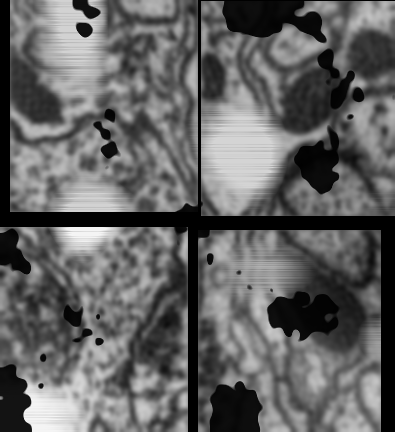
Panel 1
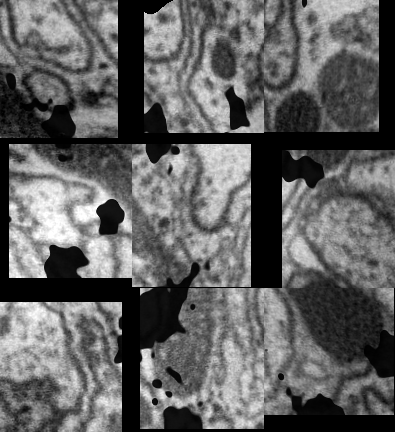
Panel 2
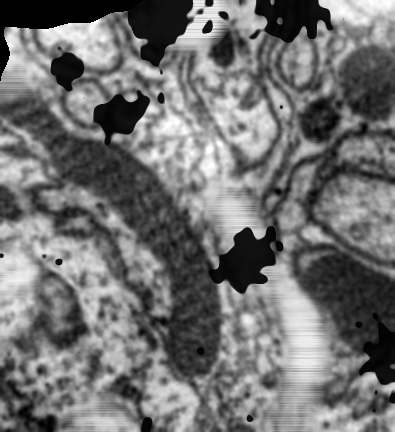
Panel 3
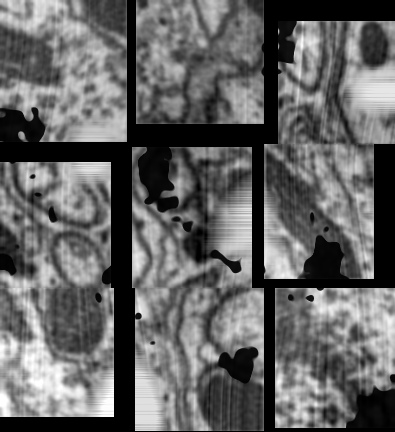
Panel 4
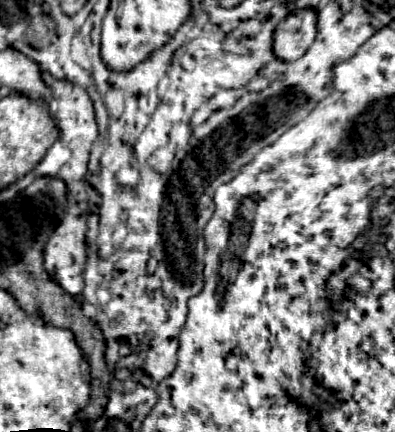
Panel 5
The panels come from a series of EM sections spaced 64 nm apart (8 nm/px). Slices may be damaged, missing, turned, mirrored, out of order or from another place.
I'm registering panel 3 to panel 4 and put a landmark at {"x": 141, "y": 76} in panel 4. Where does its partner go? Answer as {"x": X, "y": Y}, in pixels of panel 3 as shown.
{"x": 237, "y": 400}

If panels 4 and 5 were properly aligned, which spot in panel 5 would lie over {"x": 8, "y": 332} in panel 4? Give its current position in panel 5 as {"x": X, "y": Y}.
{"x": 241, "y": 269}

